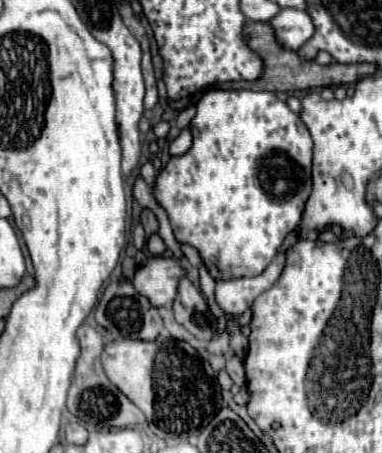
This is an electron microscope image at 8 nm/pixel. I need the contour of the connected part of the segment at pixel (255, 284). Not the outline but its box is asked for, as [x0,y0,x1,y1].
[214,254,284,316]

